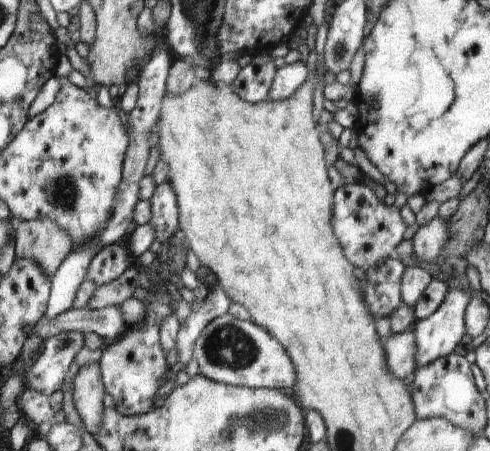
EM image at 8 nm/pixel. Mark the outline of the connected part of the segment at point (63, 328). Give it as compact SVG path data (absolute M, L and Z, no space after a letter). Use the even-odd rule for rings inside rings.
M72 307L53 319L44 316L34 327L33 333L46 339L62 332L94 333L109 343L123 335L128 328L118 307L103 309ZM124 326L127 328L125 329Z

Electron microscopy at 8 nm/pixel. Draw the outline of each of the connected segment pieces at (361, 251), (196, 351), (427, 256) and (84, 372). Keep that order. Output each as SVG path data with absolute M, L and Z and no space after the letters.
M364 183L342 184L333 192L331 225L344 256L365 271L378 266L403 239L407 226L394 206L385 206Z
M227 312L220 315L202 331L193 346L193 360L196 360L200 369L200 375L204 375L210 380L227 385L238 385L250 388L269 388L290 392L294 390L297 383L297 376L294 365L286 354L285 348L272 336L265 328L250 321L243 321Z
M438 216L421 226L411 239L415 262L433 262L449 238L447 222Z
M98 363L86 364L80 367L72 379L73 401L82 419L85 429L94 434L101 427L102 420L102 388L103 376L100 376Z

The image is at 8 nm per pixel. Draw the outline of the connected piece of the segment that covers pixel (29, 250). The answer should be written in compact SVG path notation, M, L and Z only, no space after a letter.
M48 217L19 221L14 229L15 258L35 260L53 278L72 252L72 236Z

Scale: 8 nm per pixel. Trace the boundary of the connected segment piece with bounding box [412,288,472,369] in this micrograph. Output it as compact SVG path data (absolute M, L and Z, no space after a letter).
M450 289L442 304L428 318L417 320L412 326L415 334L415 366L422 368L440 357L455 352L460 339L465 335L464 315L472 297L462 289Z

